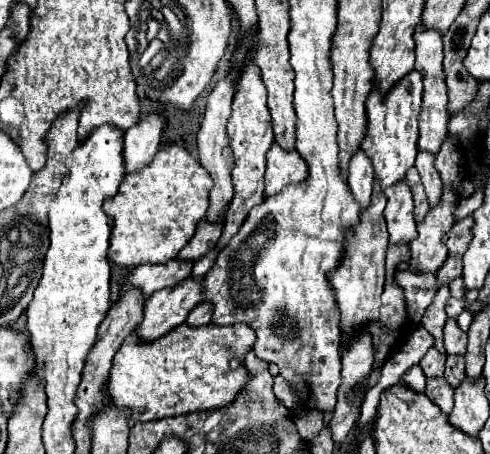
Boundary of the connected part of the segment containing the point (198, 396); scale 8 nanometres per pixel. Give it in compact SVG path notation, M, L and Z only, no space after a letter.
M181 324L181 328L173 328L173 332L161 336L161 340L149 344L133 340L133 334L129 334L113 358L107 392L113 406L131 412L129 426L167 416L223 408L233 402L247 382L243 358L253 350L253 340L255 332L247 324L207 324L201 328Z

